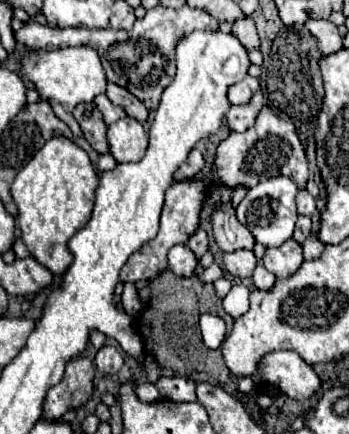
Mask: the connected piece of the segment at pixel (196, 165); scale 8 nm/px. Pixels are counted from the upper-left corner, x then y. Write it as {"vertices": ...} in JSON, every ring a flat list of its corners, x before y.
{"vertices":[[198,147,192,149,192,153,188,155,188,159,184,161,184,165,180,165,174,173,174,179,176,181,182,181,182,179,190,179,194,177,200,169,204,167,204,157,202,157,202,151]]}

